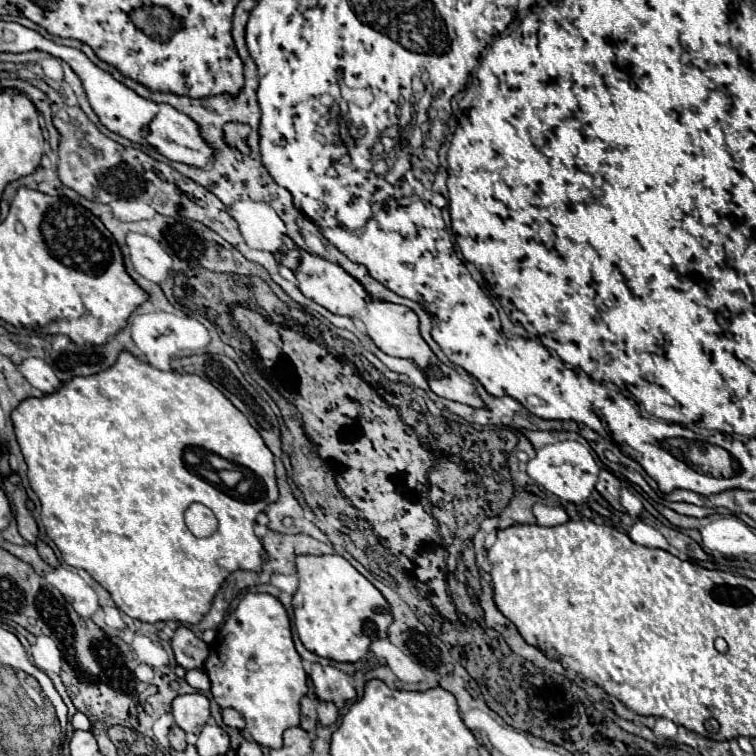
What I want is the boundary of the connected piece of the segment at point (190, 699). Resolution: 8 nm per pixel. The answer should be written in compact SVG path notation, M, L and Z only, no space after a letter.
M202 693L178 695L172 701L172 713L178 727L182 727L186 733L198 735L210 717L210 703Z

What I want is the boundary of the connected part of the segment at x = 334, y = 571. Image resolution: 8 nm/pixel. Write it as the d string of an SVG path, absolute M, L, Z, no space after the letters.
M298 555L296 569L298 569L300 585L292 597L294 625L296 625L300 641L304 643L304 647L308 651L312 651L320 657L334 659L334 661L354 663L366 655L366 651L374 639L386 637L388 623L392 623L390 607L388 607L386 599L382 597L382 593L362 573L358 573L358 569L354 569L350 565L350 561L346 561L340 555Z

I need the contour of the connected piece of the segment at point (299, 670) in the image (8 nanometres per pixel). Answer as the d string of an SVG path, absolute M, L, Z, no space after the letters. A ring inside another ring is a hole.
M246 593L238 607L228 615L228 619L218 629L218 637L210 645L210 655L204 663L204 671L210 677L210 691L220 707L232 707L240 711L248 723L246 731L254 737L256 743L276 749L282 747L282 733L288 727L296 727L300 723L300 699L306 695L306 671L300 655L296 653L290 619L284 605L270 593ZM248 661L258 665L256 671L248 669Z

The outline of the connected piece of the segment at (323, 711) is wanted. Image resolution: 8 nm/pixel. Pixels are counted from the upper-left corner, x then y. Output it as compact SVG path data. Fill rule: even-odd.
M332 701L318 703L318 719L322 725L332 725L338 719L338 707Z

